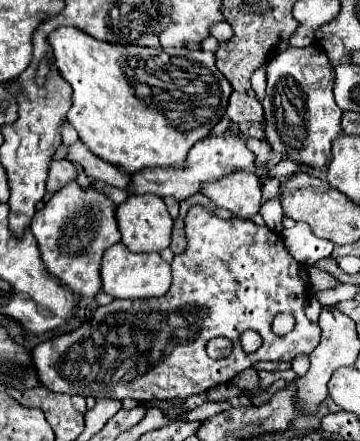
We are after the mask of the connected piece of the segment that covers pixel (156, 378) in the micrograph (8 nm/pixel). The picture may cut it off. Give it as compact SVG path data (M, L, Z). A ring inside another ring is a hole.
M193 207L187 217L185 217L185 233L187 233L187 249L179 255L173 257L171 261L171 271L173 271L173 283L171 283L171 289L163 295L163 297L157 297L157 299L115 299L113 303L105 305L105 307L99 307L93 315L93 319L85 325L81 325L79 329L75 329L73 333L65 333L65 335L59 335L59 337L53 337L53 339L47 339L39 345L35 345L31 349L31 359L33 359L33 365L35 365L35 371L37 371L37 379L43 387L47 387L49 391L55 391L55 393L67 393L67 395L83 395L83 397L95 397L95 399L101 399L101 397L115 397L115 399L125 399L125 397L131 397L131 399L137 399L137 401L151 401L151 399L161 399L161 401L169 401L169 399L185 399L185 397L191 397L191 395L199 395L199 393L205 393L207 389L211 389L213 385L221 385L221 383L229 383L237 373L241 373L243 369L249 369L253 363L257 361L293 361L295 357L299 355L307 355L311 353L315 347L317 347L317 341L321 337L321 329L317 323L309 321L307 315L305 315L305 301L307 301L307 287L301 279L301 263L295 261L289 251L285 249L283 245L283 237L275 231L271 231L269 227L259 227L255 225L253 221L241 221L241 219L219 219L215 217L213 213L209 213L207 209L201 209L201 207ZM279 313L289 313L293 315L295 319L295 327L291 333L279 337L273 333L271 329L271 323L275 319L275 315ZM247 329L253 329L257 331L261 337L263 337L263 345L255 351L255 353L245 353L243 347L241 347L241 333L247 331ZM213 337L225 337L233 343L233 351L229 357L221 359L221 361L215 361L215 359L209 359L209 355L205 353L205 345L209 339Z

